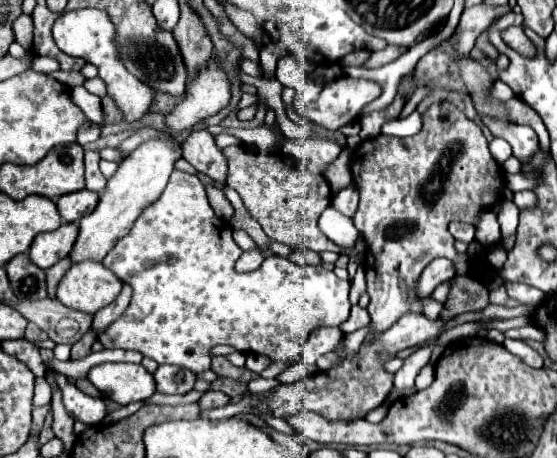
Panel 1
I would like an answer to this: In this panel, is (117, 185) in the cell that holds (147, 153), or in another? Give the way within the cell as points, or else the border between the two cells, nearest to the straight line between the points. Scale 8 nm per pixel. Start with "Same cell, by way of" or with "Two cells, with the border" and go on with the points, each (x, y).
Same cell, by way of (133, 168)

